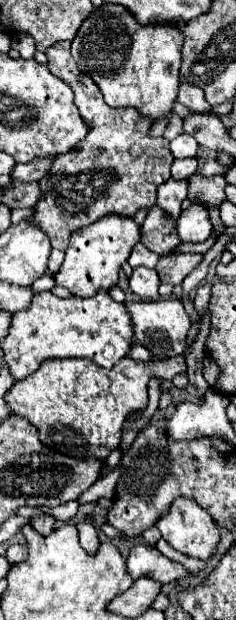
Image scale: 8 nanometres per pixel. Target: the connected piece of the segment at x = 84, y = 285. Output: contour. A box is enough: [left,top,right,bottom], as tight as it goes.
[55,215,141,297]

